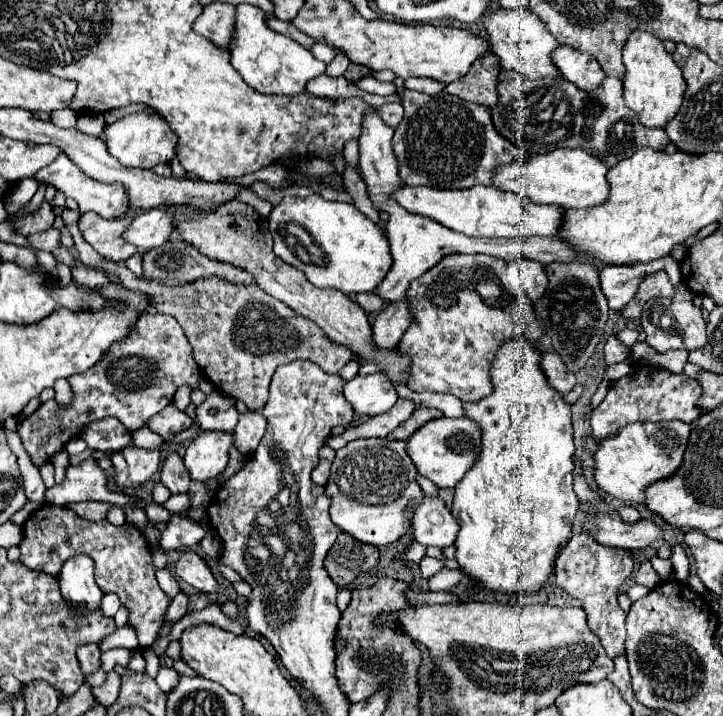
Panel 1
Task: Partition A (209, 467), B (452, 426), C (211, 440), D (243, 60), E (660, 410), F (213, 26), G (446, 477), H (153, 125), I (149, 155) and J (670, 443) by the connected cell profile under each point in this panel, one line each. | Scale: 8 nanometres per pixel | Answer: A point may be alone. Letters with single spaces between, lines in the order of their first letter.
A C
B G
D
E
F
H I
J

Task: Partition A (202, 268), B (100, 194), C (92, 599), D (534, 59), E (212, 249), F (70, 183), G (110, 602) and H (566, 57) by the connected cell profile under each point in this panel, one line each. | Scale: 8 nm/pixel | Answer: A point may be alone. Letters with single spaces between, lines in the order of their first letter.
A
B F
C
D
E
G
H

